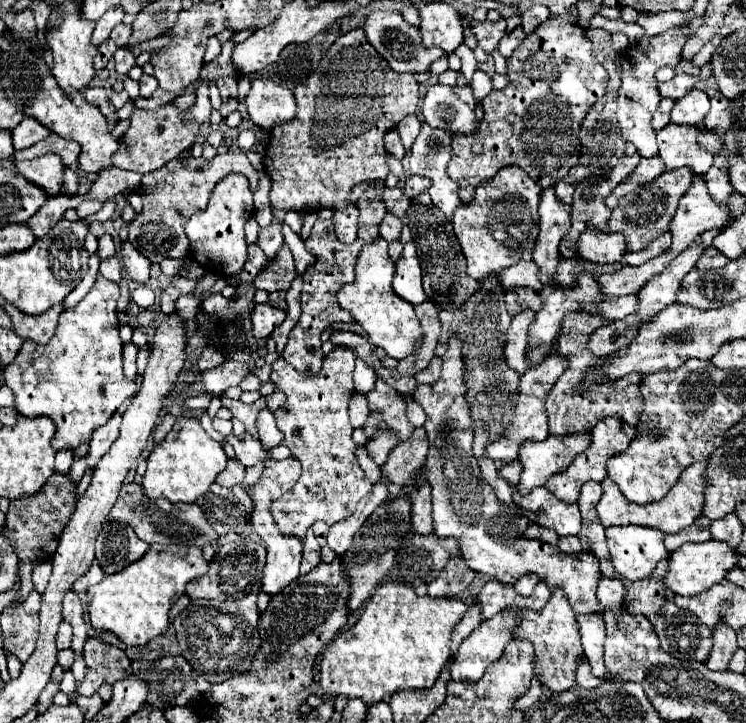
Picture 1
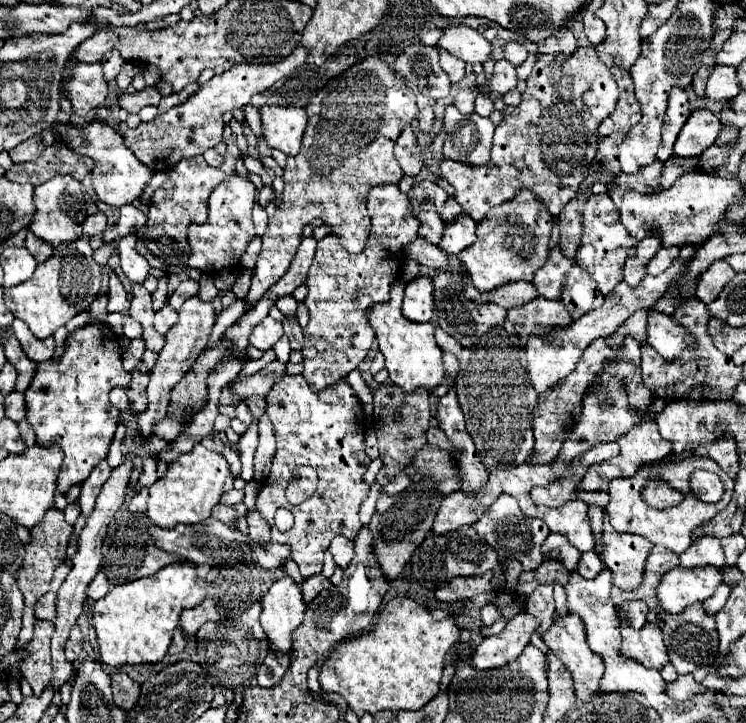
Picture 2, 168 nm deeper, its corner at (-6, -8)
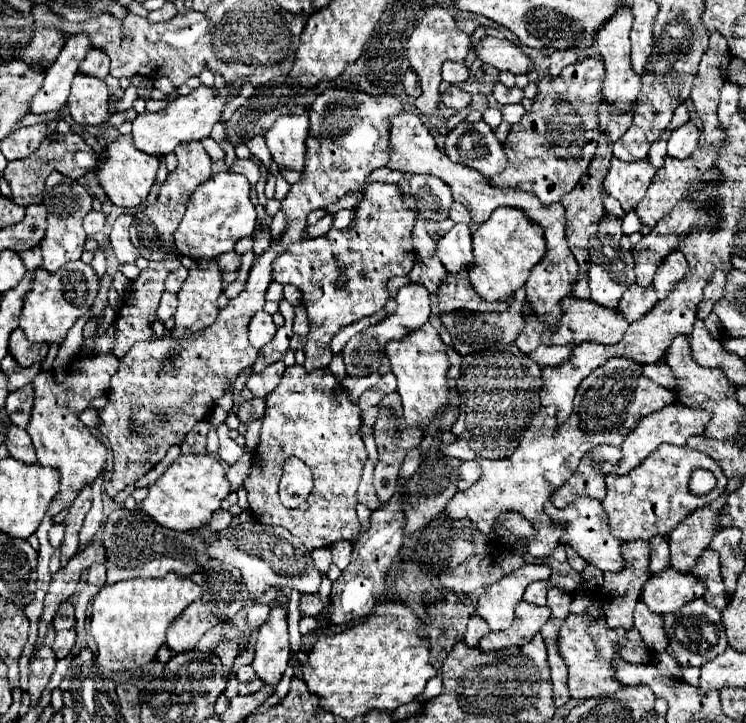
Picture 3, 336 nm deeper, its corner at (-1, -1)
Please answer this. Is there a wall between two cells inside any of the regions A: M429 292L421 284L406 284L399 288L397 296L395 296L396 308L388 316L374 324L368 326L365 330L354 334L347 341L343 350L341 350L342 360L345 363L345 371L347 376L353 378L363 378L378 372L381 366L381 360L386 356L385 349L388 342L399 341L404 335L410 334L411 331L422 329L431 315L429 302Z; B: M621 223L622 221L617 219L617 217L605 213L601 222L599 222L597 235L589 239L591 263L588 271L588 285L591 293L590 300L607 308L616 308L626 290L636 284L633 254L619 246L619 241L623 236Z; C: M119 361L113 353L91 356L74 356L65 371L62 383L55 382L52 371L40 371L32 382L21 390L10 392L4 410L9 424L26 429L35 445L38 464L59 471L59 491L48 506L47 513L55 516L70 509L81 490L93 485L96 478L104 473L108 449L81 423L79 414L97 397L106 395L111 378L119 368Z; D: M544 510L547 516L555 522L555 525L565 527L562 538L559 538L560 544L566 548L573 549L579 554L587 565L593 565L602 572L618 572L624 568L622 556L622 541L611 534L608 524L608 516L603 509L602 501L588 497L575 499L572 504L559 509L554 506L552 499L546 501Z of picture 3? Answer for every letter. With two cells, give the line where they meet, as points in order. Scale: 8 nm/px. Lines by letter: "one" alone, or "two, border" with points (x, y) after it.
A: one
B: one
C: two, border (32, 382), (33, 402), (26, 428)
D: one

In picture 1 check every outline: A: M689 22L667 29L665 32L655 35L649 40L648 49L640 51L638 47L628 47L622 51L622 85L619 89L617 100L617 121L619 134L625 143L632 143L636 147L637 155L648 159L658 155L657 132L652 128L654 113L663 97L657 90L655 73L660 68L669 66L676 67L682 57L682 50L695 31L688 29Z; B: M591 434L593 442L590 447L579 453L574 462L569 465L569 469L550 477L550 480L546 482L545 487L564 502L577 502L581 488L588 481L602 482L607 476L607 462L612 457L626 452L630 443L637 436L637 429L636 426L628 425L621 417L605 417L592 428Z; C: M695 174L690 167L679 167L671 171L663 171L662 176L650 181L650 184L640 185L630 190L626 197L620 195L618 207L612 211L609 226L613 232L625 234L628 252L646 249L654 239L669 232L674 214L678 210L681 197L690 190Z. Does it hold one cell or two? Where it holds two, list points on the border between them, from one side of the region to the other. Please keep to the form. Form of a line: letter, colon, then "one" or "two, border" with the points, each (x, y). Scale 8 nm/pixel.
A: one
B: one
C: one

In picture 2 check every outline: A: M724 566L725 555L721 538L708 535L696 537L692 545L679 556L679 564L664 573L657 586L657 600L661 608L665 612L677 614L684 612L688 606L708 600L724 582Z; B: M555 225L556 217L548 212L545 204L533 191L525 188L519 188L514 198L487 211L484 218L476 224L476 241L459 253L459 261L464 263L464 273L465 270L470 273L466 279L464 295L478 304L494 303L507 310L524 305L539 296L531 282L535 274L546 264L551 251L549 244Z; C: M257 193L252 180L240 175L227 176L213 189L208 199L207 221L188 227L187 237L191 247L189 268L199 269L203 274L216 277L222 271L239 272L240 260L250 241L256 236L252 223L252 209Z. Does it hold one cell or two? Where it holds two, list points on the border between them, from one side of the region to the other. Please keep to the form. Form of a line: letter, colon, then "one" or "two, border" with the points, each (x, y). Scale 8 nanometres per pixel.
A: two, border (679, 563), (681, 566), (688, 567), (714, 564), (721, 568)
B: two, border (468, 279), (481, 291), (520, 279), (530, 282)
C: one

